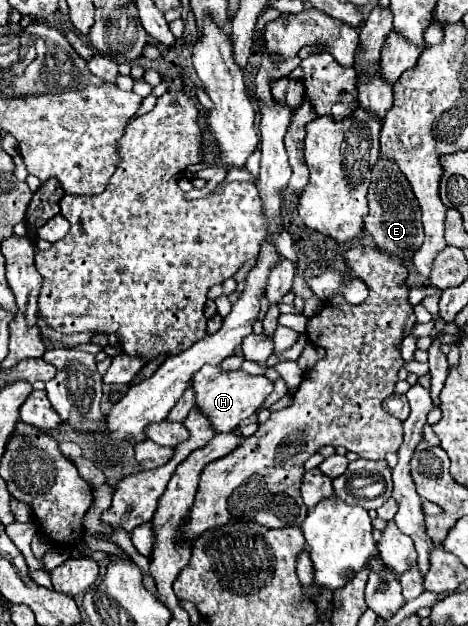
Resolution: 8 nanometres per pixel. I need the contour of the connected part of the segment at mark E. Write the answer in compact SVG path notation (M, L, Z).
M378 158L376 168L372 168L372 184L368 188L370 212L364 216L364 230L374 238L380 250L408 262L424 242L424 230L420 222L420 206L410 190L408 180L388 158Z

